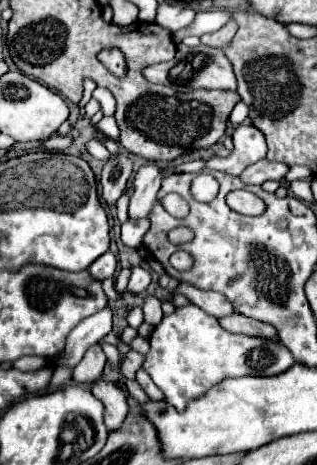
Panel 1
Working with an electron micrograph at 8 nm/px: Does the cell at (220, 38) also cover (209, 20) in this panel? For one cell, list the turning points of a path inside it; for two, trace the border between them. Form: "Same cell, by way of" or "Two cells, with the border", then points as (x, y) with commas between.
Two cells, with the border (200, 38), (207, 33), (219, 31), (225, 25), (234, 22)

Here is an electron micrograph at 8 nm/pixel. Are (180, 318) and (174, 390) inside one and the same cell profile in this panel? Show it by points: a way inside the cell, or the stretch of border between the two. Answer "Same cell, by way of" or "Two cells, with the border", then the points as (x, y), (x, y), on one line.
Same cell, by way of (167, 322), (165, 342), (169, 385)

